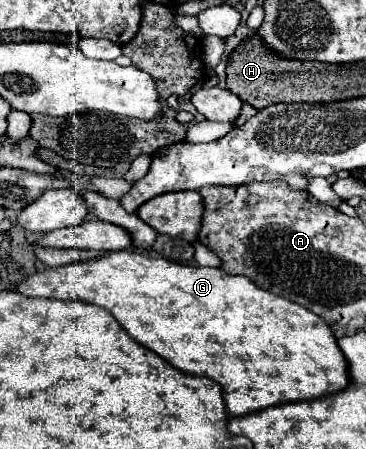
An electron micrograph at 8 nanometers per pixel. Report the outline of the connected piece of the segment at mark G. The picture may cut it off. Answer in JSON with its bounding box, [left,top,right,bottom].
[18,251,350,417]

